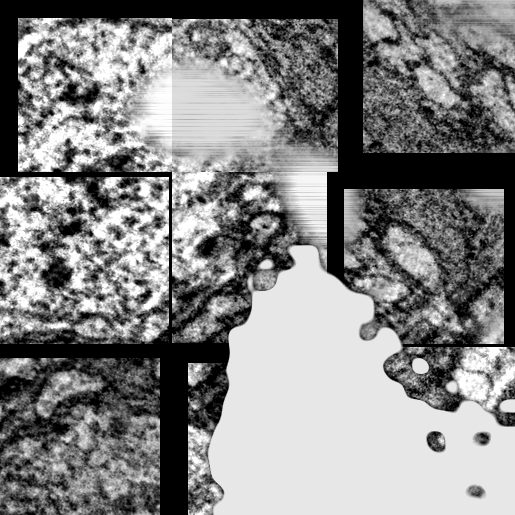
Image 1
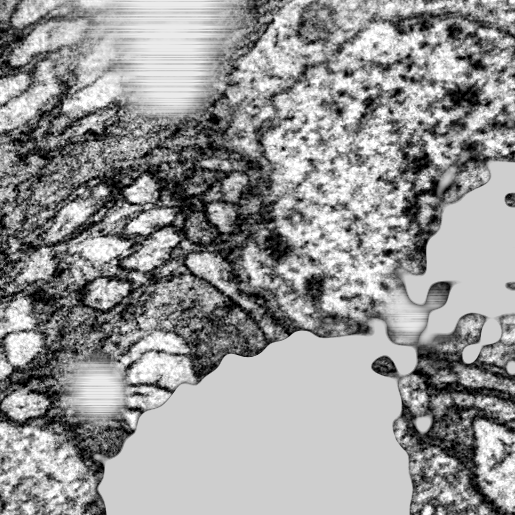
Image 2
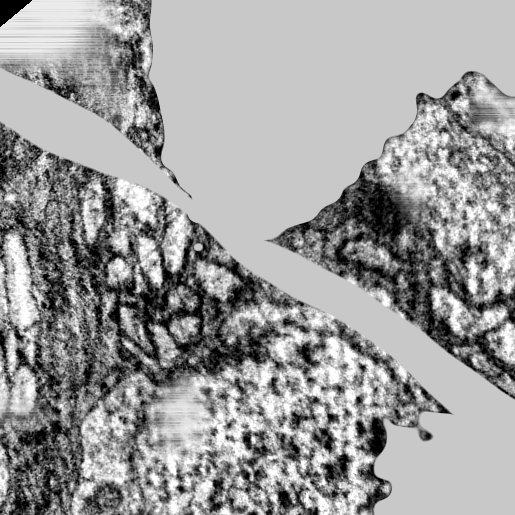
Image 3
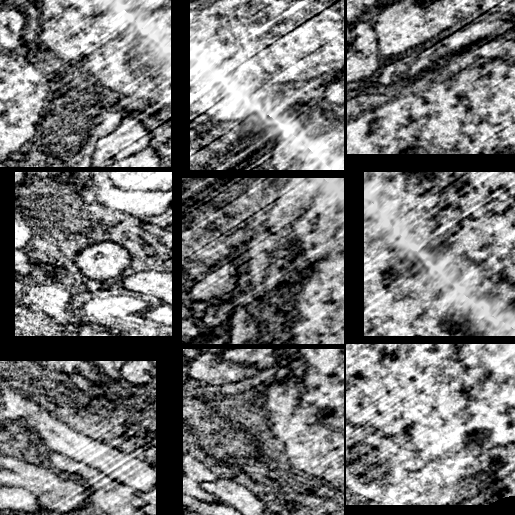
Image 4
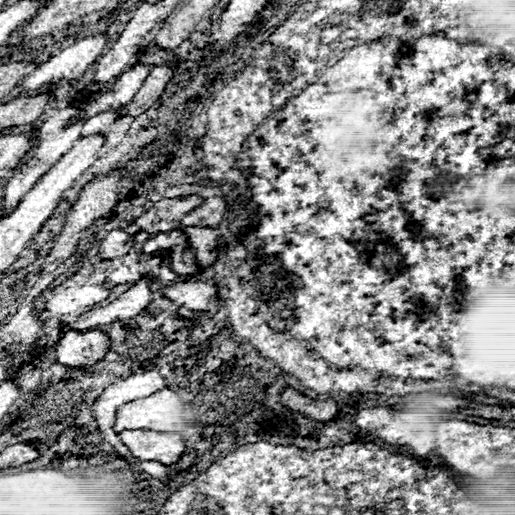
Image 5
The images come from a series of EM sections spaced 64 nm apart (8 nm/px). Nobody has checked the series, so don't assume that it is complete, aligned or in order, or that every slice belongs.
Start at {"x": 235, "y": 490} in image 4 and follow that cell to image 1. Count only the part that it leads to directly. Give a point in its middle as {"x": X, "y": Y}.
{"x": 375, "y": 25}

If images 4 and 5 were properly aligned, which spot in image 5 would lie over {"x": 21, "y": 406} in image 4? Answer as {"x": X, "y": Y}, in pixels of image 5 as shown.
{"x": 3, "y": 242}

